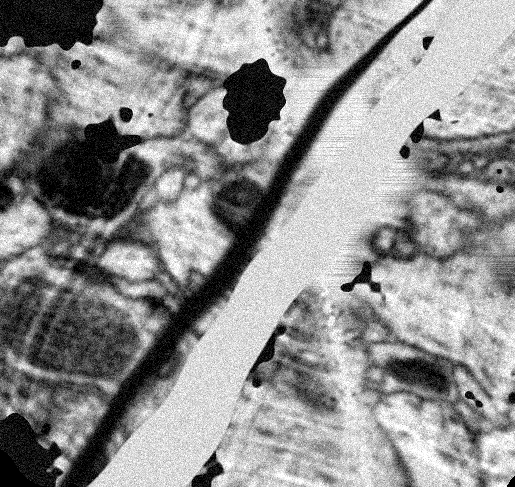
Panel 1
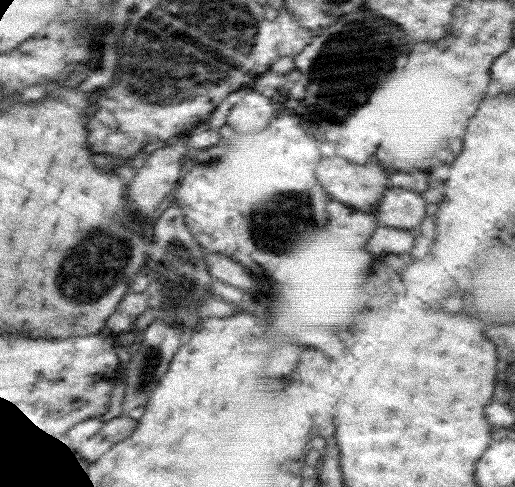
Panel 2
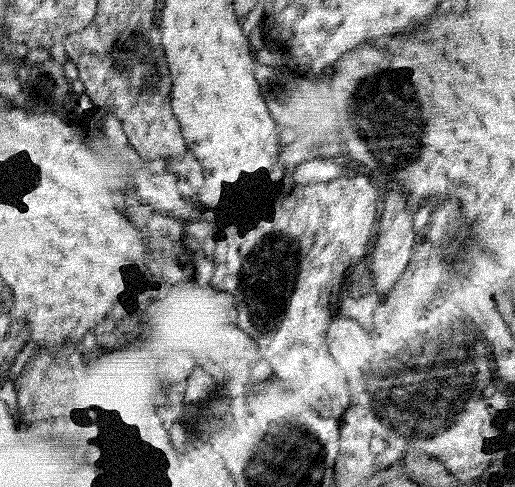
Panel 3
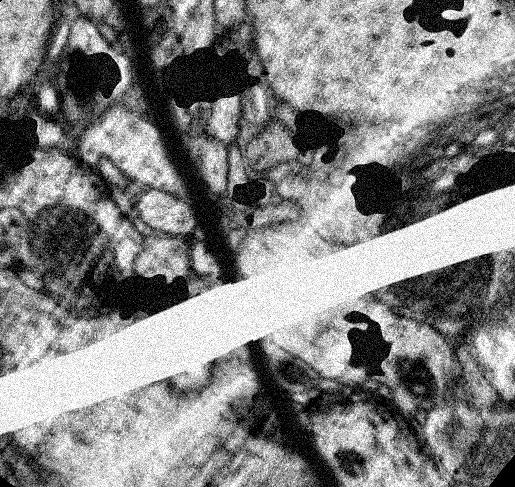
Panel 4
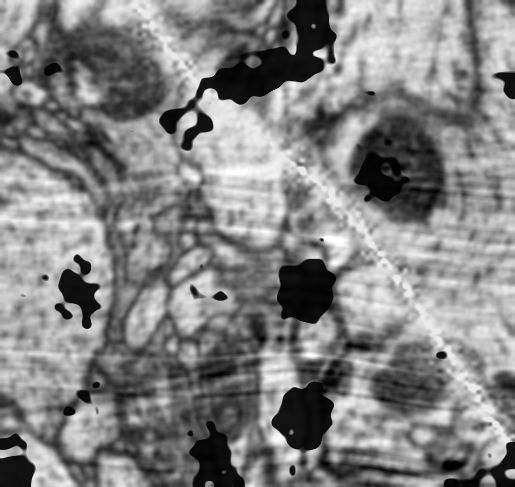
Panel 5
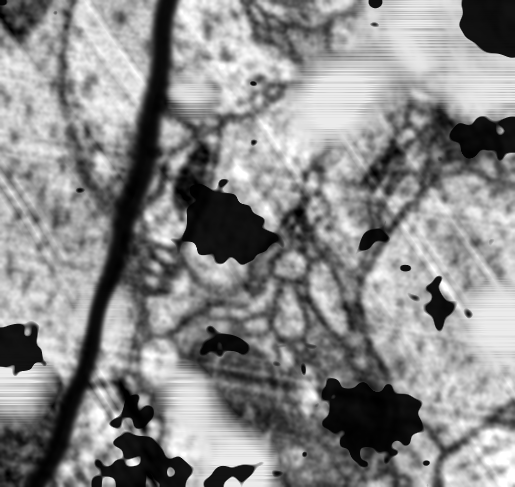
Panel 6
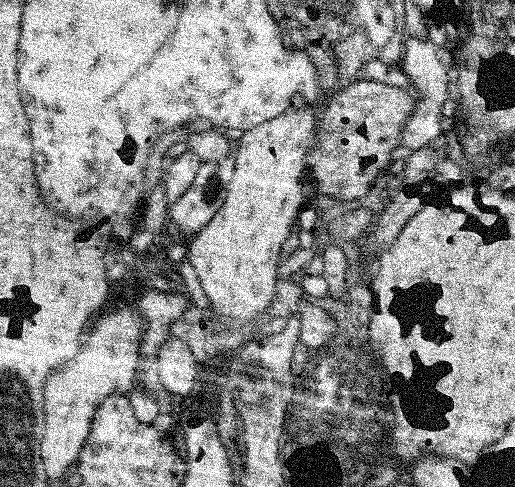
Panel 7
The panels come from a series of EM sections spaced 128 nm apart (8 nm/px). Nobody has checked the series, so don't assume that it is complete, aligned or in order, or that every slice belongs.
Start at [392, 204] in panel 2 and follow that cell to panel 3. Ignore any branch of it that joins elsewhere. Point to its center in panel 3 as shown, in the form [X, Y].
[176, 365]

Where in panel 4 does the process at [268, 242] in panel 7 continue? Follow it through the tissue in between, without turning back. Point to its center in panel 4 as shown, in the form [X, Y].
[337, 331]

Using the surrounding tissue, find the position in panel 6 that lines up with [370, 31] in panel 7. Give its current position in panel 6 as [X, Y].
[347, 31]

